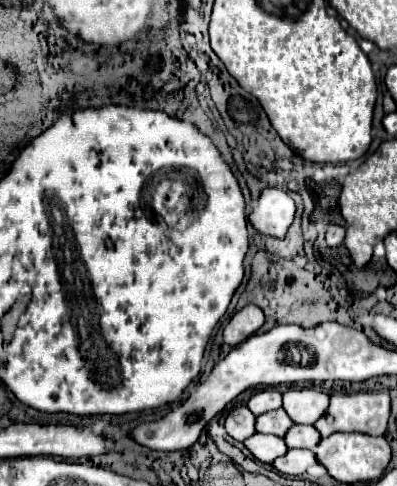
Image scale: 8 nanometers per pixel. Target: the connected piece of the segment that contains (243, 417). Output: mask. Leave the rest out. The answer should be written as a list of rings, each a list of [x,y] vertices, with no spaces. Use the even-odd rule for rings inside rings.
[[[237,407],[225,419],[225,429],[237,441],[249,439],[249,435],[255,435],[255,415],[247,407]]]

